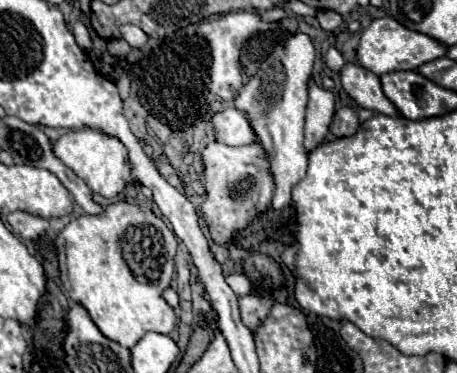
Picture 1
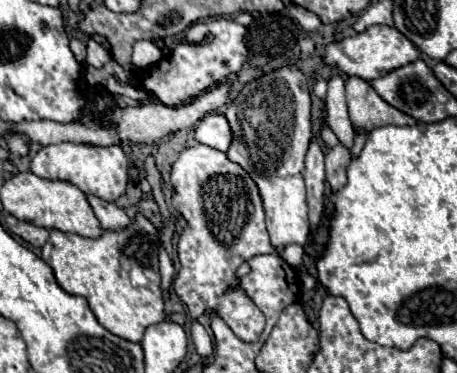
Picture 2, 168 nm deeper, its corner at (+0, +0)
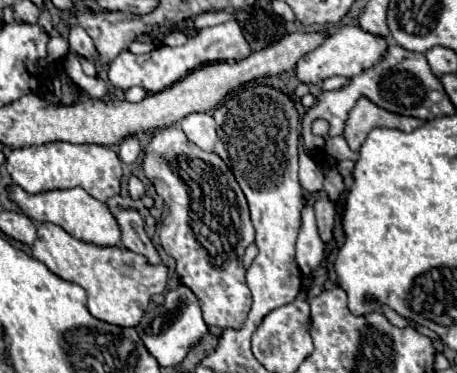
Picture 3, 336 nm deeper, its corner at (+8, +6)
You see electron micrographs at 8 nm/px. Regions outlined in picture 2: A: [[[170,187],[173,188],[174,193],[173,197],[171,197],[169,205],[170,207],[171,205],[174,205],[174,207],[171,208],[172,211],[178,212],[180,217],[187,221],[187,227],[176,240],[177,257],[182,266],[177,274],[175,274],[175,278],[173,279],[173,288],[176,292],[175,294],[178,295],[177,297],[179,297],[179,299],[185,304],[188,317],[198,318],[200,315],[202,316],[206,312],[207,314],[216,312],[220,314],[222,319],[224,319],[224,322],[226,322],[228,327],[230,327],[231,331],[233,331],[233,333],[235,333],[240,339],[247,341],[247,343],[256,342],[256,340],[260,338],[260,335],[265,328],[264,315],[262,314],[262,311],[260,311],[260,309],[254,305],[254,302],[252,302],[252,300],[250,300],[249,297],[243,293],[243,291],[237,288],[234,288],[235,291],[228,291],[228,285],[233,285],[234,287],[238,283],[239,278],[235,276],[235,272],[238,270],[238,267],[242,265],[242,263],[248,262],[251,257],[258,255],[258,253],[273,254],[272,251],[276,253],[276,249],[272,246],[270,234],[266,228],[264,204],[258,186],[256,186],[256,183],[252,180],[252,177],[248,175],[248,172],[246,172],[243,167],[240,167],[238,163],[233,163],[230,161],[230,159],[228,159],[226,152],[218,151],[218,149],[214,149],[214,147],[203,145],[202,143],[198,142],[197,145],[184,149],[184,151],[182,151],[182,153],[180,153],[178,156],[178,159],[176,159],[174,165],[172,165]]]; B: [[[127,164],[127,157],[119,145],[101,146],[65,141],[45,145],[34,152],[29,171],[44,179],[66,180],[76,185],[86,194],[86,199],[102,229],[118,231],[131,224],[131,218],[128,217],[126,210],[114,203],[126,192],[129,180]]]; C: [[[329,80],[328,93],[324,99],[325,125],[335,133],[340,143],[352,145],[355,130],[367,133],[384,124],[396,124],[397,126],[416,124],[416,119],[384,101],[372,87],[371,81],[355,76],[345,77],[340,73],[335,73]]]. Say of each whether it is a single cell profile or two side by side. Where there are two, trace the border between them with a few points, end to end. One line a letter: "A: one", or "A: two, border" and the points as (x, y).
A: one
B: two, border (84, 193), (89, 192), (99, 198), (113, 202)
C: two, border (346, 77), (344, 79), (344, 98), (351, 125), (355, 129)

